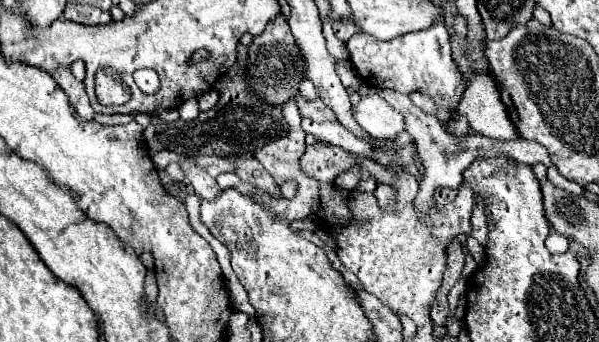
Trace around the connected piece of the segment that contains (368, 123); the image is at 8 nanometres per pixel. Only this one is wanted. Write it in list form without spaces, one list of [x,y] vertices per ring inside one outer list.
[[[378,90],[364,96],[354,108],[354,120],[360,124],[362,130],[366,130],[374,138],[392,140],[398,132],[404,130],[404,118],[400,112],[396,112]]]

